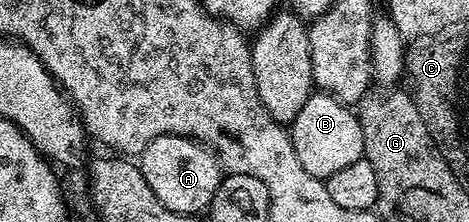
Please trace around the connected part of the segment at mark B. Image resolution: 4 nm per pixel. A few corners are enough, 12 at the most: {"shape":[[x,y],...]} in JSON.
{"shape":[[313,93],[289,124],[305,173],[326,181],[364,158],[359,116]]}

